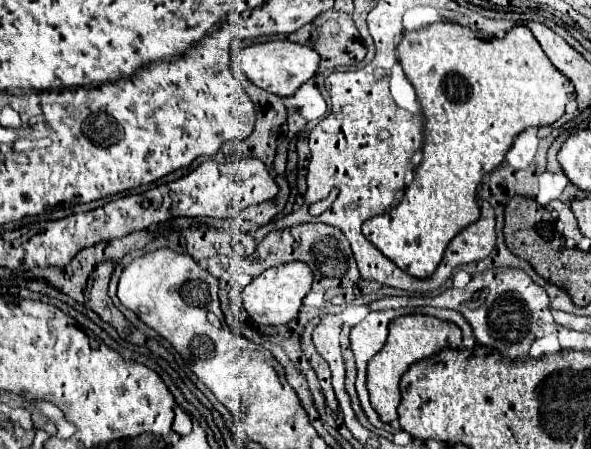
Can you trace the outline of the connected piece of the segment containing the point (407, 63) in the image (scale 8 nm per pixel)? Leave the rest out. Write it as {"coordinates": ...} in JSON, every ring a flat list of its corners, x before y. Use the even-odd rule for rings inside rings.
{"coordinates":[[431,24,415,32,405,32,397,52,399,64,413,84,425,116,423,160,415,168,415,178,411,186,405,188,403,200,385,214,369,218,363,224,363,234,403,272,415,278,429,278,439,266,447,244,463,228,479,220,477,188,481,178,505,160,515,136,525,128,541,128,559,120,575,90,571,82,567,82,551,62,547,62,539,42,535,42,535,36,527,26,515,26,501,40,481,40,475,30,459,24]]}

